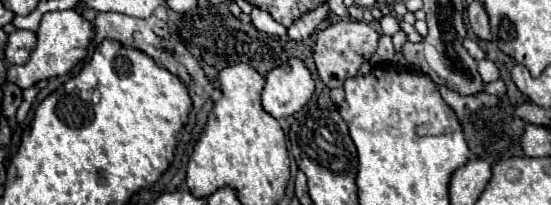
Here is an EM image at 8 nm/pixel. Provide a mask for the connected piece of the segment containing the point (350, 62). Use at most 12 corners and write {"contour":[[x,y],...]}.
{"contour":[[341,19],[317,33],[321,81],[343,83],[371,59],[379,33]]}

